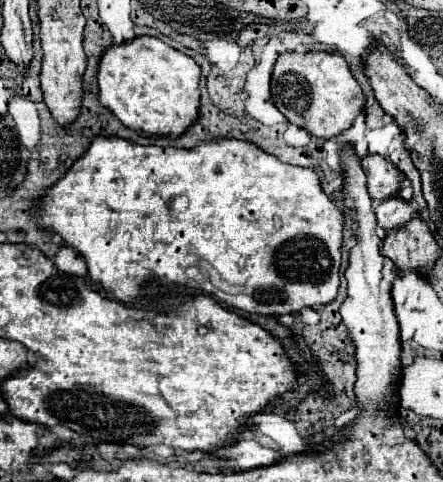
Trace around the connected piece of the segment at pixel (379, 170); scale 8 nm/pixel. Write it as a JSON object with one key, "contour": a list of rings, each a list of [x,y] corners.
{"contour":[[[367,154],[361,158],[361,166],[367,176],[369,196],[373,200],[385,200],[399,192],[399,188],[401,188],[399,170],[385,156]]]}

